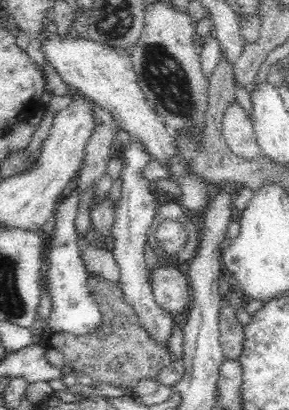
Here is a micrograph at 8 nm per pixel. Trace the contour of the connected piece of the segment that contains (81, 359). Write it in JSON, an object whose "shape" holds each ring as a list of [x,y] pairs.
{"shape":[[[91,274],[88,286],[100,305],[103,314],[102,327],[89,336],[73,336],[60,332],[51,339],[49,347],[61,351],[68,365],[102,384],[126,387],[133,393],[141,379],[157,381],[159,371],[173,362],[167,345],[157,344],[142,327],[135,308],[123,297],[120,282],[107,281],[103,276]]]}

